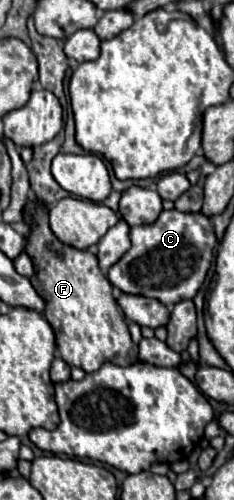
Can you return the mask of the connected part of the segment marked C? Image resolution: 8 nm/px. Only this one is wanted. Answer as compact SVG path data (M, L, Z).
M164 210L154 224L134 226L130 238L132 248L108 270L112 286L120 288L124 294L156 298L168 308L196 296L214 258L216 236L208 216L202 212L184 214L178 210Z

